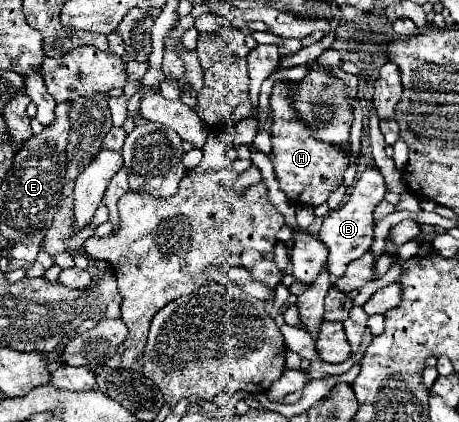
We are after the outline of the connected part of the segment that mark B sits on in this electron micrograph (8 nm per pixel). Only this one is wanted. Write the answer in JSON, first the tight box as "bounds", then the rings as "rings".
{"bounds":[318,166,386,282],"rings":[[[370,166],[370,168],[366,168],[360,174],[358,182],[352,186],[348,202],[344,206],[340,206],[338,210],[332,210],[328,214],[328,218],[324,218],[318,238],[328,246],[328,252],[330,252],[328,254],[328,270],[330,270],[332,282],[338,276],[344,274],[346,266],[352,260],[364,256],[370,250],[372,240],[374,240],[374,218],[372,218],[372,212],[374,212],[376,204],[384,200],[384,194],[386,194],[384,178],[382,178],[382,174],[380,174],[380,170],[376,166]]]}

